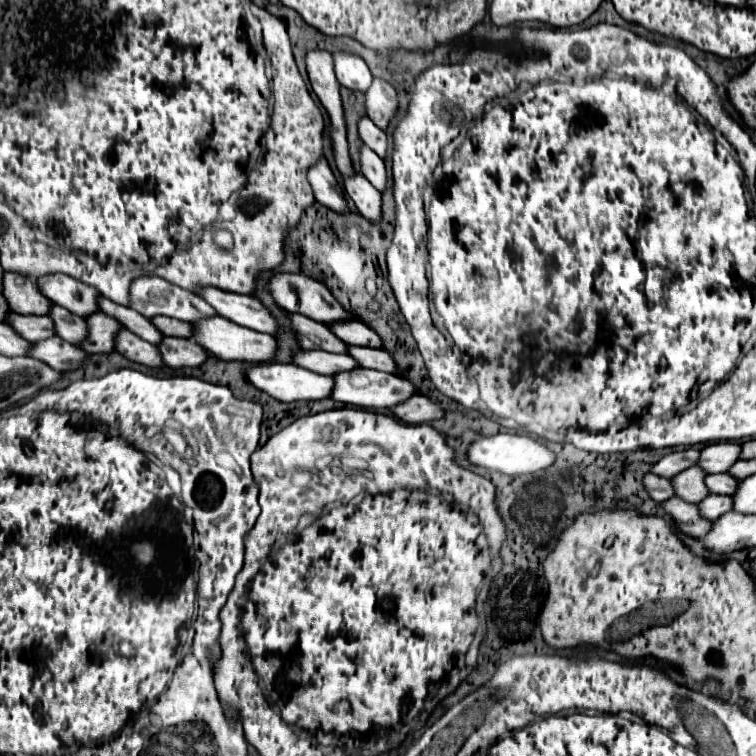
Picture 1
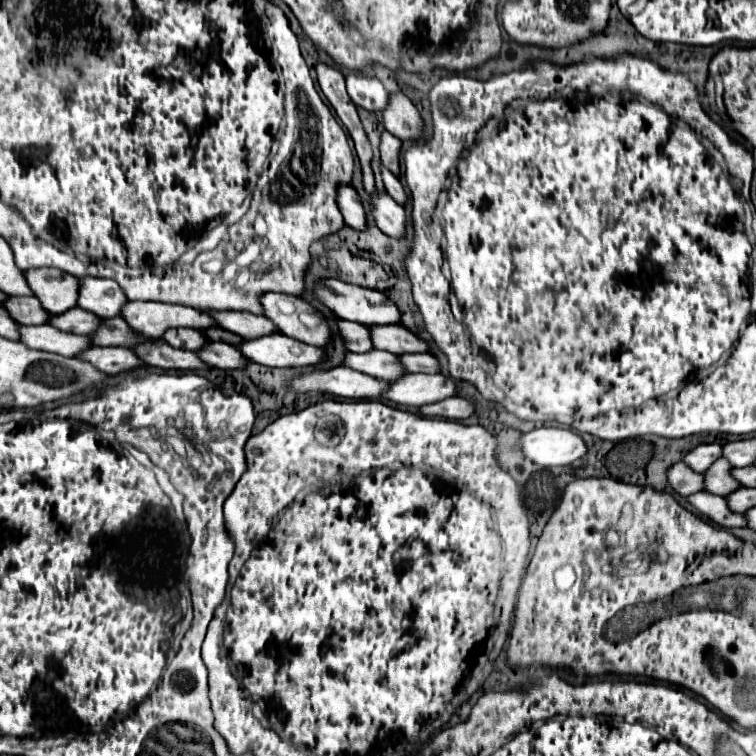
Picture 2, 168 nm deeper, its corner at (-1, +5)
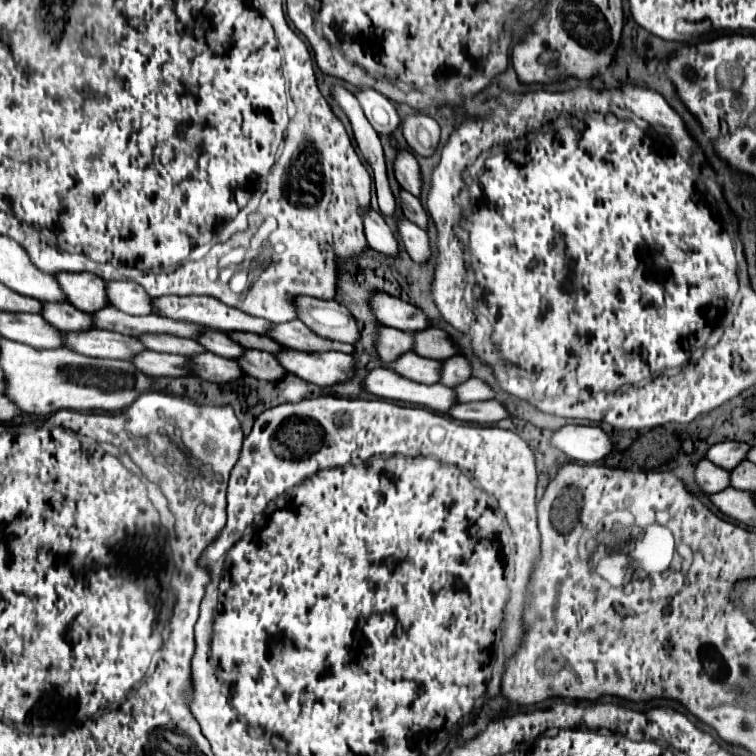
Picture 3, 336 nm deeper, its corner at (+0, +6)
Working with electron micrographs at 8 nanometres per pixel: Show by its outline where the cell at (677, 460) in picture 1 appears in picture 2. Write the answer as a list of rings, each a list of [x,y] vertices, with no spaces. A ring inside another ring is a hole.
[[[712,443],[712,445],[698,445],[694,451],[690,451],[686,457],[684,457],[684,463],[688,463],[694,471],[698,473],[706,473],[708,467],[718,459],[722,457],[722,445],[718,443]]]

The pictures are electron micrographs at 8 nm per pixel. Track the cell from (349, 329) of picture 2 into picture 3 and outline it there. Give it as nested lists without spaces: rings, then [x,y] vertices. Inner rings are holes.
[[[377,326],[377,340],[375,350],[383,362],[393,362],[403,352],[411,350],[411,334],[405,334],[401,330],[393,330],[387,326]]]

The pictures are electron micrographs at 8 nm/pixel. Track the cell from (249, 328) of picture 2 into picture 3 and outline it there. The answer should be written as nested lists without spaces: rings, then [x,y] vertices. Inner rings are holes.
[[[291,320],[287,324],[271,324],[271,330],[267,330],[267,334],[263,336],[269,336],[281,346],[289,346],[297,350],[339,350],[349,354],[353,352],[353,344],[341,344],[319,338],[317,334],[311,334],[311,330],[307,330],[307,326],[299,320]]]

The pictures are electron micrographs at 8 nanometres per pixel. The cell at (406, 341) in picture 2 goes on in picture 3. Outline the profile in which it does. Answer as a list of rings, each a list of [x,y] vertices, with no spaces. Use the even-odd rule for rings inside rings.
[[[431,326],[425,330],[417,330],[417,332],[411,332],[411,336],[413,336],[413,352],[423,358],[445,360],[457,354],[457,348],[449,340],[449,336],[439,328]]]

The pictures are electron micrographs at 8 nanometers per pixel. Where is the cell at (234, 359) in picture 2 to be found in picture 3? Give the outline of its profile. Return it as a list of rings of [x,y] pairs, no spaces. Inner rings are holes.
[[[245,350],[239,358],[235,358],[239,368],[253,378],[259,380],[281,380],[285,376],[285,370],[279,366],[279,362],[269,352],[259,350]]]

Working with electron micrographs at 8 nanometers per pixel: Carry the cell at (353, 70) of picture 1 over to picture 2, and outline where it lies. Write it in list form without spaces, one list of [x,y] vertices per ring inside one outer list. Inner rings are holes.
[[[350,73],[346,87],[352,101],[366,111],[384,111],[388,105],[388,93],[378,79],[370,79],[364,73]]]

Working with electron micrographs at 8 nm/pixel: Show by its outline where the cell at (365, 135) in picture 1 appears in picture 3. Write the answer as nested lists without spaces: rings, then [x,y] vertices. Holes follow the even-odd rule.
[[[399,150],[395,160],[393,160],[393,170],[395,178],[401,184],[403,190],[411,192],[413,196],[421,194],[421,174],[419,174],[419,164],[415,156],[407,150]]]

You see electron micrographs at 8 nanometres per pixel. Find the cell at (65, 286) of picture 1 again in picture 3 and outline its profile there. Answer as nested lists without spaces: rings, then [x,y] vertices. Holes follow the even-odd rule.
[[[107,282],[105,290],[107,290],[109,304],[125,314],[143,316],[153,312],[151,298],[135,282]]]

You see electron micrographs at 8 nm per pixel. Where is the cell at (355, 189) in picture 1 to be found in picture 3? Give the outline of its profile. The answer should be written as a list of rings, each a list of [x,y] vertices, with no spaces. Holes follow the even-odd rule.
[[[407,218],[397,220],[397,230],[399,230],[399,238],[401,238],[405,250],[409,252],[409,256],[415,262],[425,262],[431,254],[427,232],[423,228],[419,228],[415,222],[407,220]]]

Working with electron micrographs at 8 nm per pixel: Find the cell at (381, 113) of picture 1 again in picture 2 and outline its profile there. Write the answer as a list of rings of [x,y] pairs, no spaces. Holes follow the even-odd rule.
[[[404,93],[390,95],[388,107],[382,113],[382,117],[384,117],[386,131],[390,131],[394,137],[402,141],[422,139],[424,121],[420,117],[420,111],[414,107],[414,103]]]

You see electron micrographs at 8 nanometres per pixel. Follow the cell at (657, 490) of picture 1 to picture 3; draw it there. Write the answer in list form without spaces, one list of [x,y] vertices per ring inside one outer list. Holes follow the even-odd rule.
[[[705,458],[695,466],[695,482],[699,484],[703,494],[715,494],[729,486],[727,470],[707,462]]]

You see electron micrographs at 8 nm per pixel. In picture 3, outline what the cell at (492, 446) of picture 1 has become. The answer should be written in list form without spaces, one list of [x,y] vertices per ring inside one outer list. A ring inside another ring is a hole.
[[[567,424],[551,434],[549,444],[561,450],[567,458],[585,464],[597,462],[611,452],[609,436],[597,426]]]

